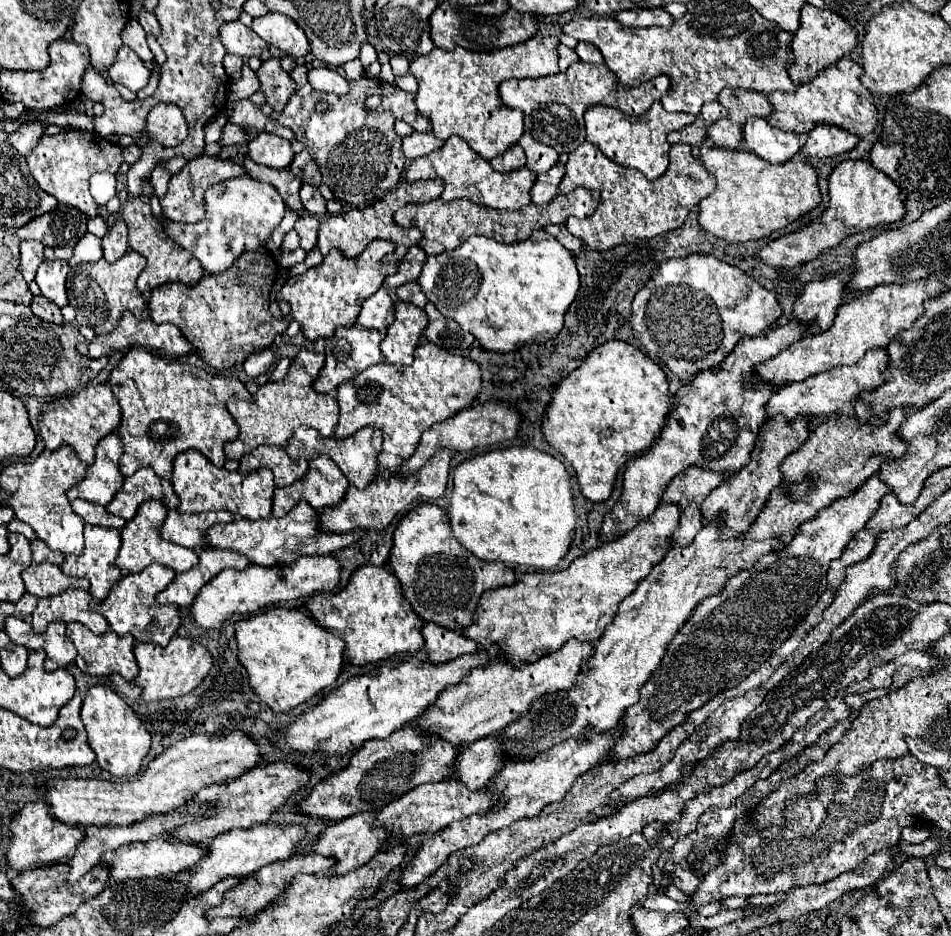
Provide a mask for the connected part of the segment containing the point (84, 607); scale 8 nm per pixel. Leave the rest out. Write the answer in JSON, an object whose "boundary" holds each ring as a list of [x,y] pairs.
{"boundary":[[[71,588],[59,596],[41,598],[33,616],[31,624],[35,632],[45,632],[51,622],[81,622],[93,634],[105,634],[109,622],[89,608],[91,596],[87,590]]]}

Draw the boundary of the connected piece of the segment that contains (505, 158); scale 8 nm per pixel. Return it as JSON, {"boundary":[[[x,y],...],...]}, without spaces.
{"boundary":[[[515,144],[513,148],[505,150],[501,156],[495,156],[491,160],[491,166],[497,170],[497,172],[511,172],[511,170],[517,170],[521,166],[525,166],[525,152],[519,144]]]}

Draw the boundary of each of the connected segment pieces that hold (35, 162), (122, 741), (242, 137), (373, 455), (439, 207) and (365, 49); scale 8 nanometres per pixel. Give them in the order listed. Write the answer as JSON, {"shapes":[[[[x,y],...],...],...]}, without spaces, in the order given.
{"shapes":[[[[67,130],[55,136],[43,136],[41,144],[37,144],[37,148],[33,148],[27,156],[27,164],[41,190],[55,196],[63,204],[81,208],[81,212],[85,212],[89,218],[95,218],[99,214],[99,206],[89,194],[89,178],[95,172],[117,172],[123,164],[123,156],[117,144],[97,136],[97,132]]],[[[97,684],[87,690],[83,698],[81,720],[87,728],[87,742],[97,754],[97,762],[103,770],[107,770],[117,778],[135,776],[141,770],[141,762],[149,752],[151,736],[141,724],[135,710],[121,696],[117,696],[109,686]]],[[[227,122],[222,129],[219,142],[224,146],[248,143],[246,132],[239,126]]],[[[361,428],[345,440],[327,438],[321,448],[321,454],[327,454],[357,488],[365,488],[377,470],[377,450],[371,446],[373,428]]],[[[577,188],[571,194],[559,194],[549,204],[529,204],[521,210],[493,210],[485,206],[477,206],[471,200],[431,200],[425,204],[407,204],[395,212],[395,222],[403,228],[419,228],[423,232],[423,242],[419,242],[421,248],[425,248],[427,254],[441,254],[445,250],[453,250],[459,244],[463,244],[469,236],[487,236],[495,238],[499,242],[521,242],[529,238],[535,230],[541,230],[547,224],[561,224],[569,216],[587,218],[595,212],[601,196],[595,190]]],[[[361,44],[361,52],[359,52],[359,60],[363,64],[363,68],[367,68],[369,64],[373,64],[377,60],[377,52],[371,44]]]]}

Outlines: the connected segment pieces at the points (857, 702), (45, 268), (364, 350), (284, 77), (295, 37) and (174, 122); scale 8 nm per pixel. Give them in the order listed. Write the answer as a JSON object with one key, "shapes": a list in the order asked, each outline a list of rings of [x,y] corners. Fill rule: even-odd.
{"shapes":[[[[869,690],[869,692],[863,692],[863,694],[847,694],[843,700],[845,700],[845,702],[849,704],[849,708],[851,708],[849,720],[853,720],[853,718],[859,714],[859,708],[861,708],[863,702],[867,702],[867,700],[875,698],[875,696],[881,696],[881,690]]],[[[43,260],[35,276],[41,294],[51,302],[55,302],[57,306],[67,304],[67,288],[65,288],[67,272],[69,272],[69,264],[65,260]]],[[[351,326],[351,328],[339,328],[331,338],[327,338],[325,342],[325,366],[319,372],[319,378],[313,382],[313,390],[315,392],[323,392],[323,394],[331,394],[335,392],[335,388],[345,382],[351,380],[353,376],[357,376],[359,372],[363,372],[367,366],[371,364],[379,364],[381,362],[381,344],[383,336],[377,330],[367,330],[361,326]]],[[[279,58],[263,62],[257,76],[261,82],[261,90],[267,96],[267,104],[279,114],[287,106],[291,94],[297,90],[297,84],[293,84],[291,76],[281,68]]],[[[269,12],[267,16],[253,18],[253,32],[259,34],[267,44],[281,48],[285,54],[297,58],[309,54],[309,44],[305,32],[297,22],[285,14]]],[[[157,104],[147,118],[147,130],[165,146],[177,146],[187,136],[183,112],[175,104]]]]}

